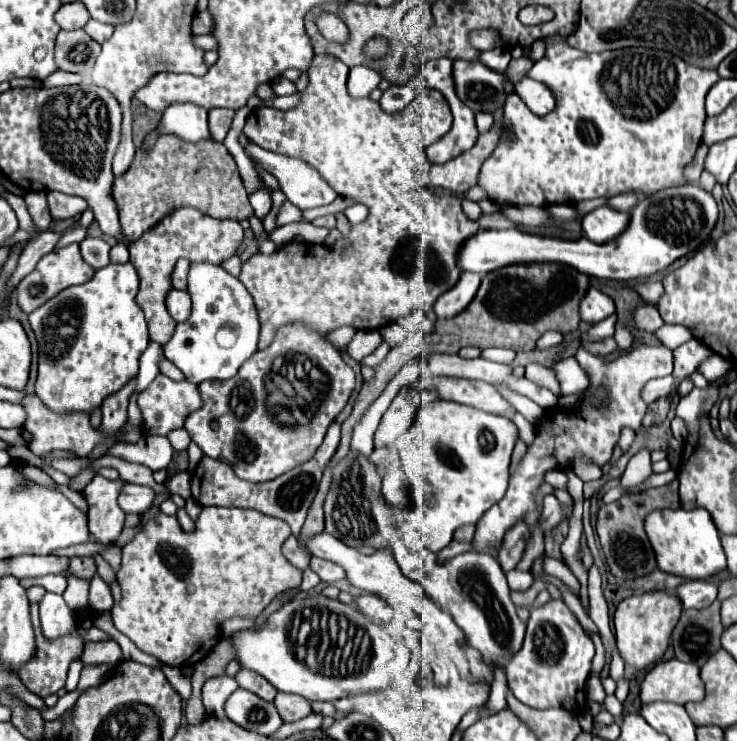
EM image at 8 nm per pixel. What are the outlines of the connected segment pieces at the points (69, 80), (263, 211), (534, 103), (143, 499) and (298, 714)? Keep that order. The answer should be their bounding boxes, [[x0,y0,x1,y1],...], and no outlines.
[[42,71,82,87],[250,187,272,221],[516,79,556,115],[118,483,154,513],[274,693,312,723]]

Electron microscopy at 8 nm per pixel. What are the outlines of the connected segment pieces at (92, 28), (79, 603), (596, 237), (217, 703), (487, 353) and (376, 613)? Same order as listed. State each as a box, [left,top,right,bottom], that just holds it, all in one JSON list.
[[84,19,114,43],[64,575,90,611],[582,207,628,243],[202,675,238,717],[482,349,516,365],[356,593,394,623]]

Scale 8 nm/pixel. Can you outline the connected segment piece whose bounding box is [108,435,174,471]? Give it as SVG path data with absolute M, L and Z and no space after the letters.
M142 435L142 439L136 445L116 443L114 447L110 447L108 455L116 455L116 457L122 457L132 463L142 463L142 465L150 467L152 471L160 471L160 469L168 467L174 451L172 451L172 445L166 437Z

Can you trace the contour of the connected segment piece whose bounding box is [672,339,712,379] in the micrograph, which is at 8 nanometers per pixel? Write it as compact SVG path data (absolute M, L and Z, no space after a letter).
M696 339L686 341L678 349L674 349L676 363L674 363L674 373L672 375L676 379L684 379L686 375L690 375L710 355L712 355L712 351L706 349L700 341L696 341Z

